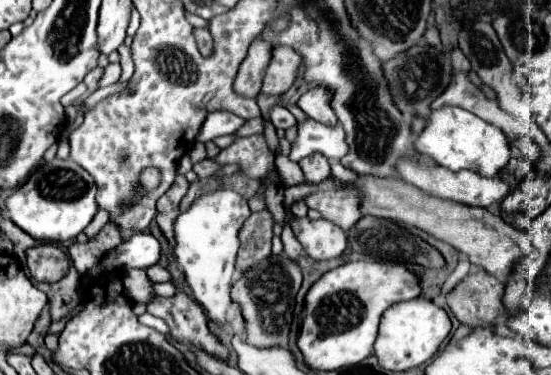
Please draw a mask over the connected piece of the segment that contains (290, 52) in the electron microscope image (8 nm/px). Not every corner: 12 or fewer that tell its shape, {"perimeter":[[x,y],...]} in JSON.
{"perimeter":[[275,47],[261,93],[281,95],[297,79],[303,57]]}

